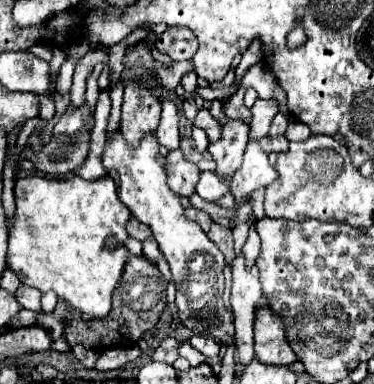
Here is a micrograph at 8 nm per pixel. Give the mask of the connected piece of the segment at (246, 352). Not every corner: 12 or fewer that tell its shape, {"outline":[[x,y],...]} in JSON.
{"outline":[[231,265],[237,361],[249,365],[253,319],[261,301],[257,267]]}

